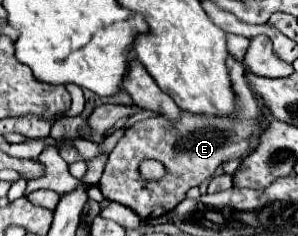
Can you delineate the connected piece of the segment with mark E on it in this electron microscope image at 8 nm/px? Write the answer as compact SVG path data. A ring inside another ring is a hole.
M243 71L231 75L231 87L235 91L235 113L231 117L193 115L189 111L181 111L181 119L177 121L153 117L131 125L107 157L107 165L99 181L101 193L109 201L131 207L141 219L161 217L185 199L187 189L209 179L221 163L239 159L247 153L251 137L261 137L271 127L271 121L267 119L269 115L259 109L251 89L247 89ZM143 159L157 159L165 163L169 173L161 181L143 181L139 175L139 163Z

